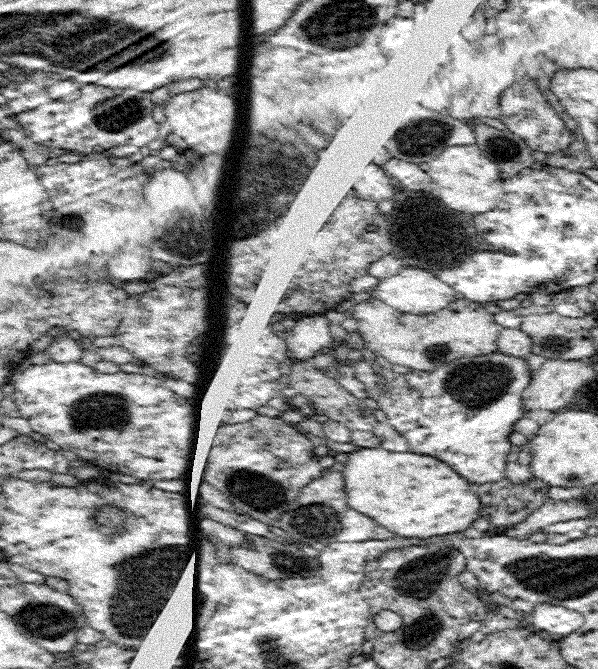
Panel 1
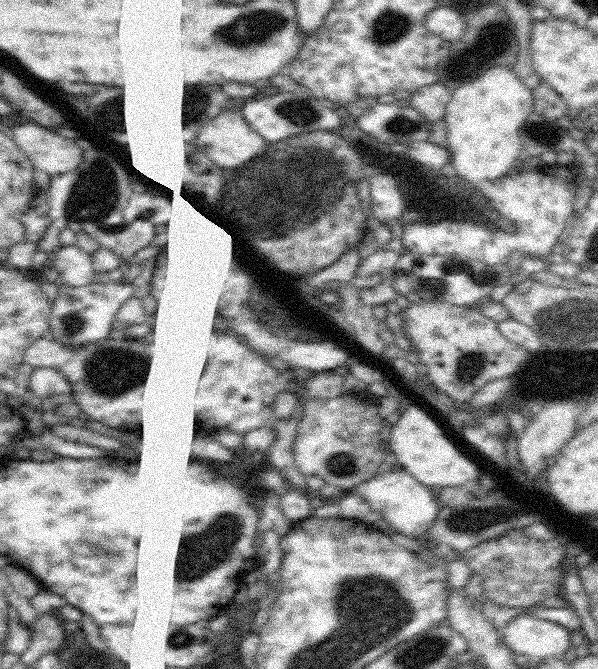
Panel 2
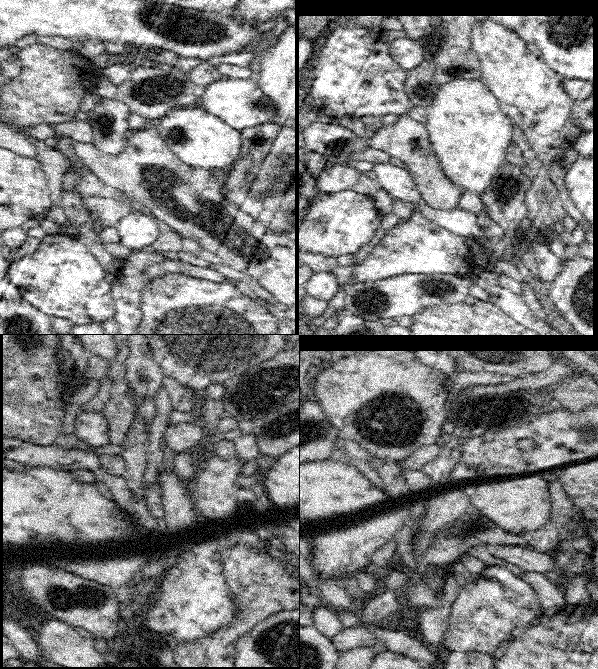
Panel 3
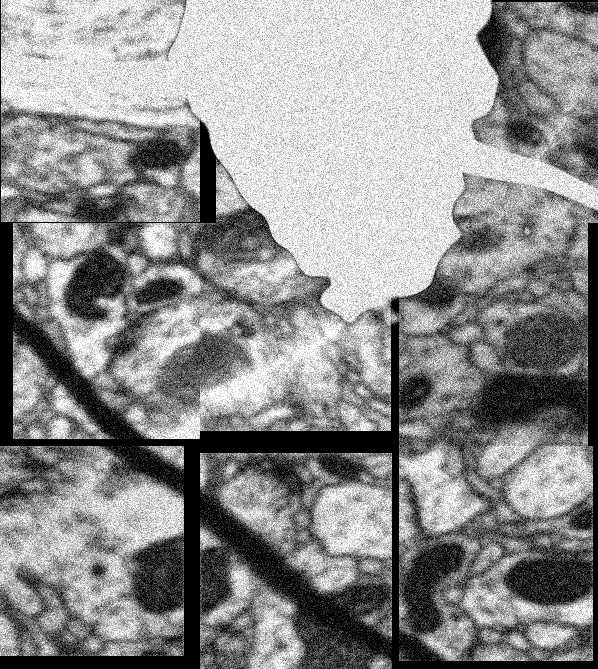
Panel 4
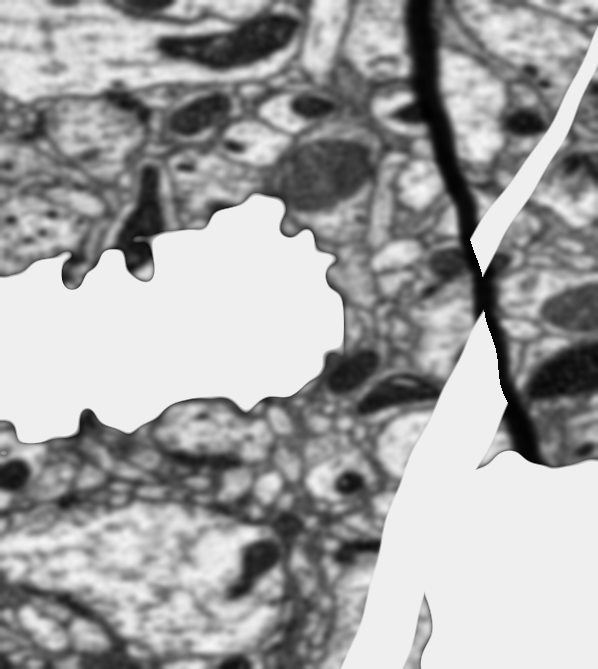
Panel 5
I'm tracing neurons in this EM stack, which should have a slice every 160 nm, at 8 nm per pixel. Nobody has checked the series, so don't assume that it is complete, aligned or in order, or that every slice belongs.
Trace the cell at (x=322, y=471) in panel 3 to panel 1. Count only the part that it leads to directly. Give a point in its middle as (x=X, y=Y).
(x=413, y=496)

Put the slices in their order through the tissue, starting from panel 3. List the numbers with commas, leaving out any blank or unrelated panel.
3, 5, 2, 4, 1

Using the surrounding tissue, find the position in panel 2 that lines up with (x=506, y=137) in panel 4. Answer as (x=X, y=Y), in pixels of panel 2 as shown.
(x=511, y=132)

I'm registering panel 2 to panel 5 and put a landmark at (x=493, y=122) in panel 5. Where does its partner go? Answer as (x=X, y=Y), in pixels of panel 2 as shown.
(x=516, y=134)

